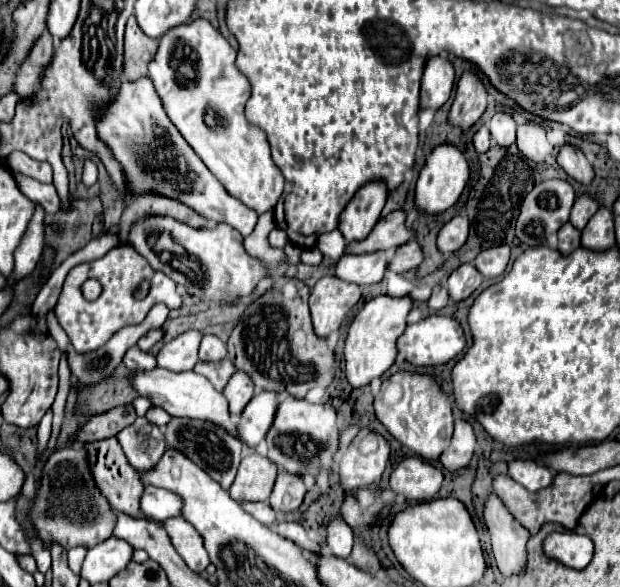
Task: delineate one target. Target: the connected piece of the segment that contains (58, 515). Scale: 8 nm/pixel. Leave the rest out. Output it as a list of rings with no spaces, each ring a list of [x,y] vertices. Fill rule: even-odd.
[[[81,445],[59,449],[49,457],[47,465],[43,467],[41,487],[35,495],[31,519],[39,537],[45,541],[45,545],[49,545],[49,541],[57,541],[65,549],[73,545],[93,547],[111,537],[115,515],[111,513],[107,499],[99,493],[99,489],[91,479]],[[89,491],[91,491],[91,497],[89,497]]]

